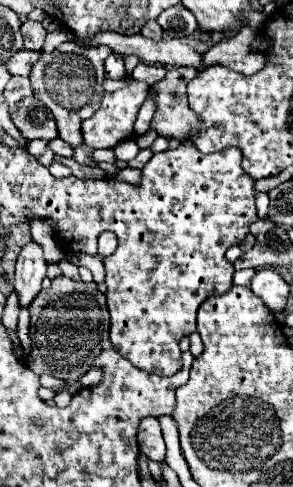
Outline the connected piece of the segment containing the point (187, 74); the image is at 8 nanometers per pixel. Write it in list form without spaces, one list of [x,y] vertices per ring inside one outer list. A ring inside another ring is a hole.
[[[168,68],[164,80],[160,80],[156,88],[156,114],[150,124],[160,136],[168,140],[188,142],[200,130],[200,116],[188,106],[186,84],[196,78],[198,72],[194,68]]]

